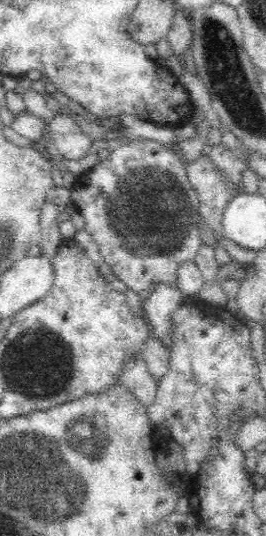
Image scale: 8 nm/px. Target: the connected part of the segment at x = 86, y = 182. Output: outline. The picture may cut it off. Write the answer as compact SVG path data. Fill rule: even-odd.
M134 139L130 144L123 144L120 148L114 150L111 156L101 162L96 168L94 168L86 176L76 177L73 185L70 189L71 200L77 208L77 212L84 217L85 232L92 234L92 238L96 240L96 244L100 246L100 254L102 258L106 260L109 268L113 273L120 279L124 284L127 284L130 288L133 288L137 294L141 297L146 294L146 288L150 286L152 280L163 280L166 284L174 287L174 274L176 274L176 266L182 264L183 261L194 261L195 256L198 254L198 249L200 248L201 238L199 236L199 229L197 225L199 224L198 215L198 197L196 197L196 192L192 189L189 180L187 179L185 168L187 162L184 161L181 156L179 156L173 149L166 149L161 146L158 142L152 140L144 139Z

